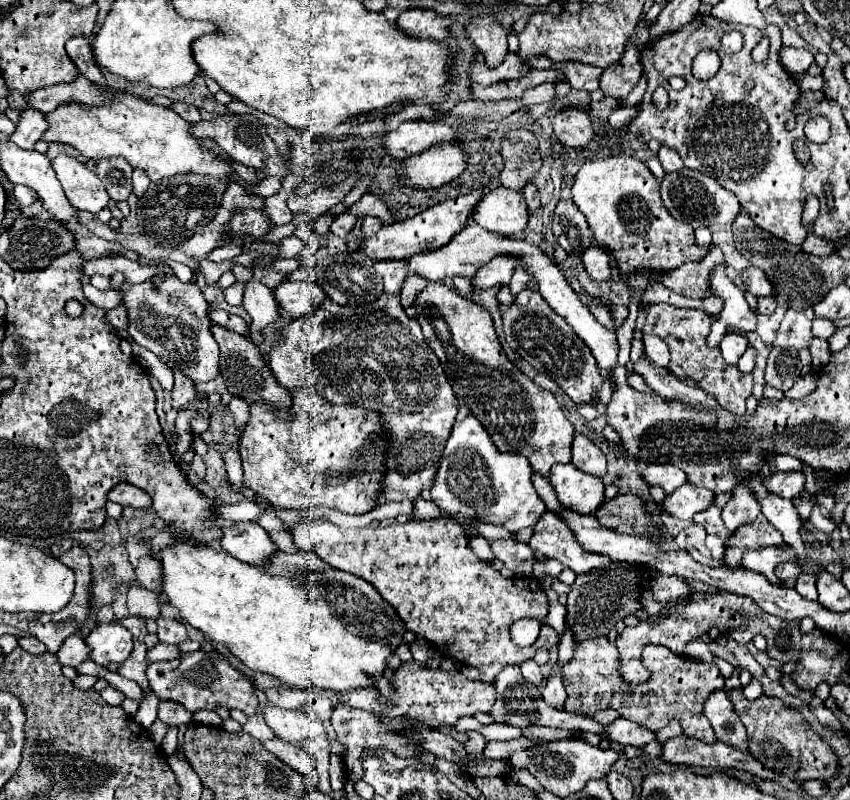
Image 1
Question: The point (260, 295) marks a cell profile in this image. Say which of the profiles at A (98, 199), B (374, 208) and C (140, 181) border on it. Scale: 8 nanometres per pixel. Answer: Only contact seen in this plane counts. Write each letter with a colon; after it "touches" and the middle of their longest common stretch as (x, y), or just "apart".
A: apart
B: apart
C: apart

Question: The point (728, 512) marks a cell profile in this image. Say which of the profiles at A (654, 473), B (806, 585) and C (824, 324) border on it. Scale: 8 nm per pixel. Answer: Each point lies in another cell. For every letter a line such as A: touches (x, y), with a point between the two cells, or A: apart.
A: apart
B: apart
C: apart

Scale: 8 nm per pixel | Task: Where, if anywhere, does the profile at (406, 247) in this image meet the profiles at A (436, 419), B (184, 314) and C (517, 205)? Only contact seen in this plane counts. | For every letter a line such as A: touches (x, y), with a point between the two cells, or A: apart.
A: touches (391, 260)
B: apart
C: touches (476, 203)

